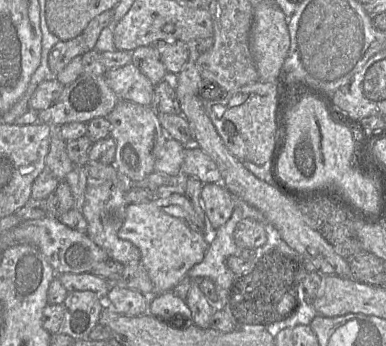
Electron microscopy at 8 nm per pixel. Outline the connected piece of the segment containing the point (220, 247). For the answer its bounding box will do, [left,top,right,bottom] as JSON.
[187,206,243,307]

